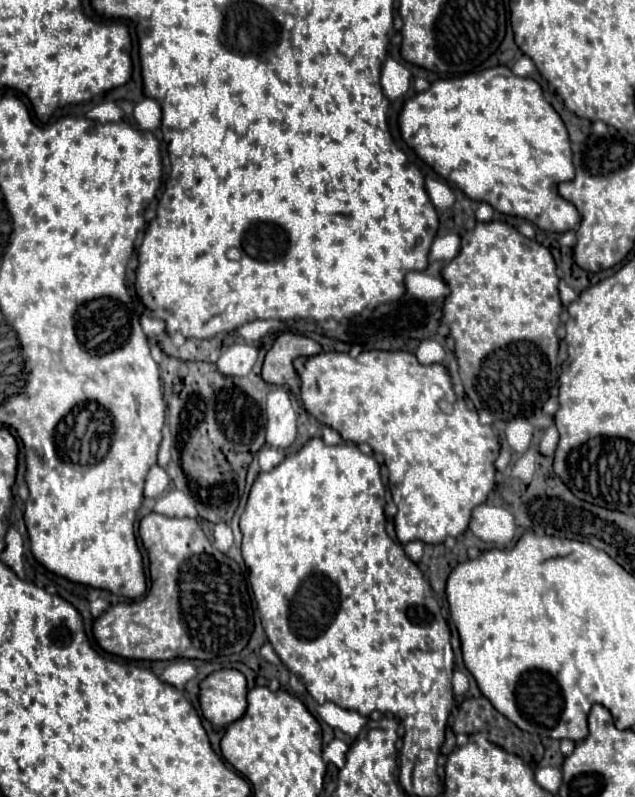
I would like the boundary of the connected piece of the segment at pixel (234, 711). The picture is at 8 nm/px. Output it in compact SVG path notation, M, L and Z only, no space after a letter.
M220 669L200 683L202 715L218 727L228 727L246 713L246 677L236 669Z

